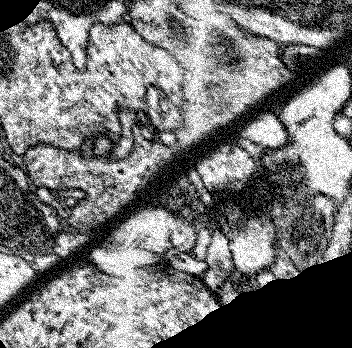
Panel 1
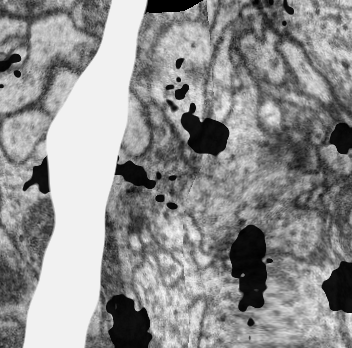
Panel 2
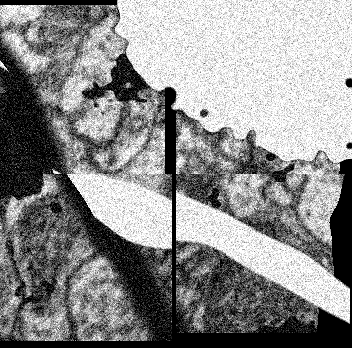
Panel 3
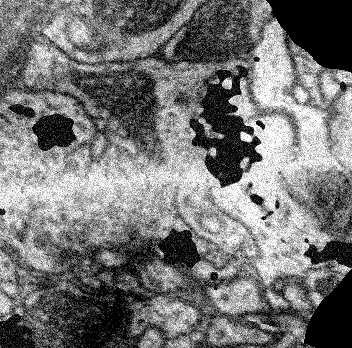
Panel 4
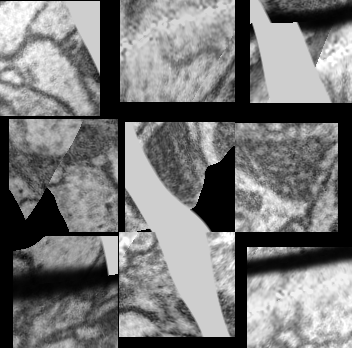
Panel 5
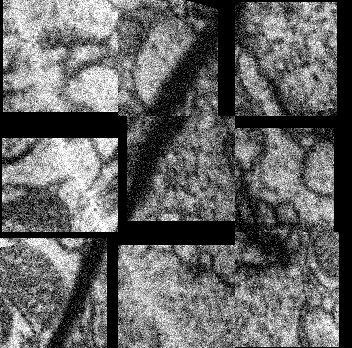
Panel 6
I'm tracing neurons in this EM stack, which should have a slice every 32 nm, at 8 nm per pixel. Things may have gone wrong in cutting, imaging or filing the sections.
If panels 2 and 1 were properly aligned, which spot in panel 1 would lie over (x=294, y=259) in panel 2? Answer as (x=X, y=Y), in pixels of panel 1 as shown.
(x=51, y=145)

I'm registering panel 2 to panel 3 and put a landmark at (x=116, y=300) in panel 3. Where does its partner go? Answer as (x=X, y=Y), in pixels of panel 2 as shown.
(x=165, y=305)

